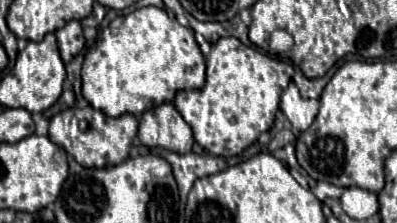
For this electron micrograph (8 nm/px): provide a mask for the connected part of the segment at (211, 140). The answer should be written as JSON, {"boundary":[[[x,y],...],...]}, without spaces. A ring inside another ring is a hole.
{"boundary":[[[223,37],[211,45],[207,57],[207,83],[201,91],[179,91],[173,105],[191,125],[195,141],[217,157],[233,157],[247,149],[257,137],[267,131],[279,109],[281,93],[291,81],[287,65],[243,45],[235,37]]]}

